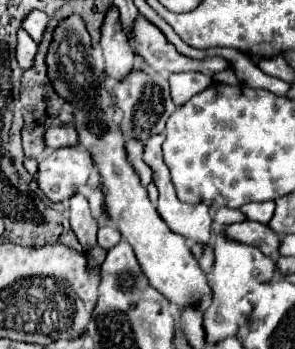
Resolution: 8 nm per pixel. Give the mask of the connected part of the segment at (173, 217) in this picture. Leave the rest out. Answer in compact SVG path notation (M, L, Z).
M157 134L157 136L151 136L145 144L145 154L143 154L143 160L153 168L153 182L157 184L159 188L159 204L157 204L157 210L161 214L161 218L165 220L165 224L175 232L175 234L181 234L183 238L189 238L197 244L209 244L211 240L211 216L209 216L209 208L205 204L181 204L177 194L175 194L175 188L171 184L171 176L169 176L169 168L165 166L163 162L163 154L161 154L161 144L165 140L165 134Z

